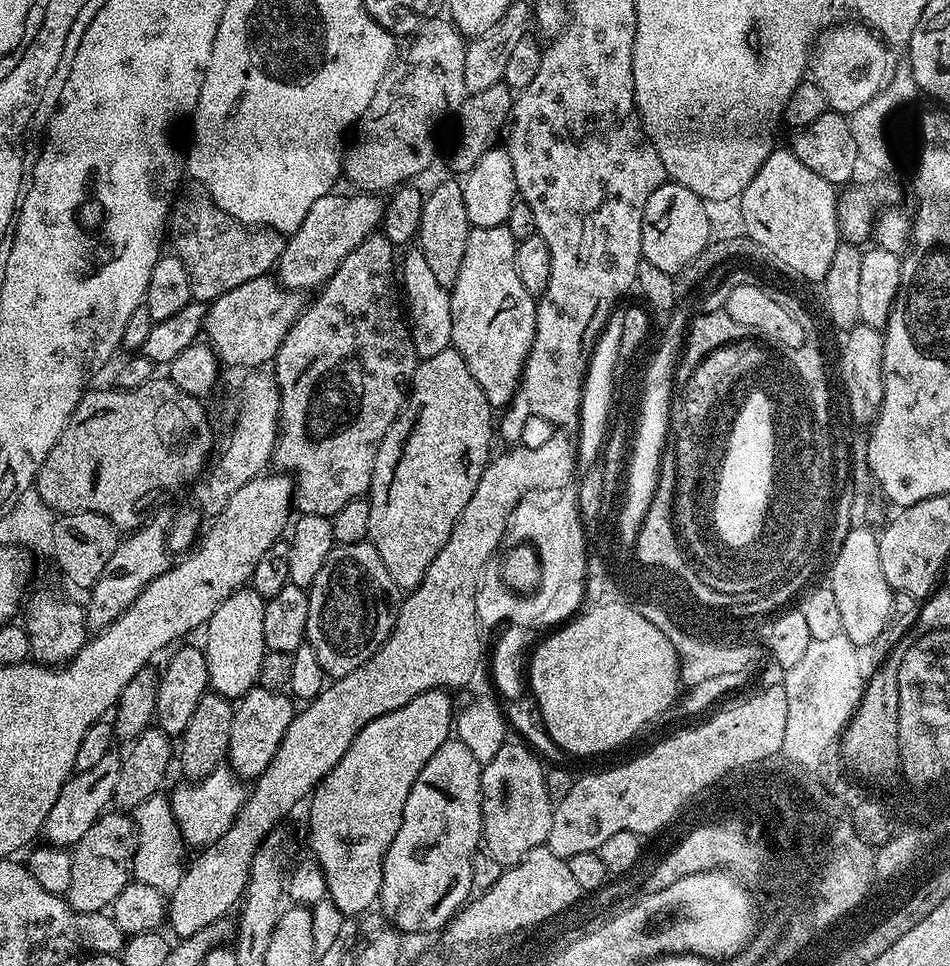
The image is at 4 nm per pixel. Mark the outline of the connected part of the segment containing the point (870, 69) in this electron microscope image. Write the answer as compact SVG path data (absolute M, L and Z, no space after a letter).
M855 22L856 24L836 24L824 30L814 43L814 55L810 60L810 76L816 81L816 85L826 95L828 108L833 112L850 115L870 100L883 89L888 82L892 63L888 60L889 49L881 40L881 37L868 28L867 25Z

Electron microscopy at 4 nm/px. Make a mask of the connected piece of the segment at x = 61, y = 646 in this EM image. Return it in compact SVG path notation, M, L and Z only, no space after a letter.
M33 587L26 596L28 617L22 620L28 629L31 659L38 664L63 666L73 660L84 649L90 636L86 631L86 608L83 603L71 600L64 592L56 588Z

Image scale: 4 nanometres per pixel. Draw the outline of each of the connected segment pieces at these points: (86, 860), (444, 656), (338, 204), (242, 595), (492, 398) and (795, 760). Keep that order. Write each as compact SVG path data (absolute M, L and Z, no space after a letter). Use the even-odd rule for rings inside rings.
M116 810L109 811L96 820L94 826L90 826L90 830L86 830L86 834L82 834L82 838L71 849L72 872L70 890L66 894L66 899L68 905L75 912L104 912L111 909L114 898L118 898L118 894L122 894L124 887L130 883L130 877L132 876L132 850L134 847L134 824L129 817L127 820L124 816L127 815L121 814Z
M556 434L560 436L552 436L549 440L541 442L537 448L516 448L520 446L512 446L509 452L493 455L488 461L486 470L482 474L482 478L478 478L478 486L471 496L470 502L466 502L466 510L462 510L462 514L458 514L454 530L450 530L450 538L446 542L446 546L442 546L442 550L438 550L438 558L434 558L434 562L430 562L430 570L426 570L426 578L422 578L422 582L417 588L411 589L401 599L396 610L396 621L392 627L392 632L388 636L388 641L374 653L366 662L362 662L362 666L358 666L358 670L350 670L350 674L345 676L337 676L325 688L323 688L316 697L307 701L303 705L304 708L293 715L290 726L286 730L286 734L282 738L282 742L278 746L271 762L266 766L266 770L260 776L255 777L256 784L247 793L246 799L242 807L240 807L240 815L236 817L236 821L230 826L230 830L226 830L226 834L222 834L222 838L218 838L213 844L209 844L207 848L197 851L196 861L187 865L186 871L182 874L182 878L178 882L178 886L170 894L170 899L166 904L166 924L177 932L177 937L183 938L190 934L198 934L198 930L202 930L206 926L210 926L216 920L223 919L232 907L235 909L241 903L241 899L247 889L248 875L251 872L251 860L254 854L259 850L259 846L273 831L277 829L280 819L299 802L300 799L311 797L315 787L320 781L324 780L330 774L330 770L334 770L334 766L338 766L338 762L342 758L342 754L346 754L346 750L350 750L350 742L354 742L354 738L368 723L374 718L382 718L382 714L390 714L390 710L398 710L402 706L406 706L406 702L410 702L410 698L418 698L418 694L422 694L426 690L434 690L435 688L443 688L445 690L453 690L452 688L460 688L463 684L468 684L472 680L472 675L476 672L476 667L480 664L480 639L482 633L478 622L476 621L476 587L480 581L480 575L484 572L484 567L493 559L491 557L496 552L496 547L500 543L505 543L506 533L508 530L508 519L512 517L512 512L525 499L527 492L532 492L535 488L564 488L572 480L572 475L577 475L578 465L576 463L576 444L568 441L564 434Z
M329 194L318 198L318 202L310 206L310 214L302 218L302 226L298 226L298 230L285 239L278 265L278 279L284 287L293 290L319 289L332 277L334 270L342 266L342 258L346 258L350 250L357 248L381 227L385 205L379 195L336 195Z
M250 586L239 588L209 618L203 633L204 657L208 671L208 686L229 702L239 701L250 689L257 687L265 654L262 638L262 614L265 600Z
M507 224L474 228L466 238L466 255L462 258L462 270L450 289L452 293L452 343L451 347L462 354L466 370L474 374L474 382L482 386L486 402L494 410L503 410L512 403L520 390L520 376L530 354L530 346L536 333L537 301L522 286L518 270L514 266L514 254L518 241L510 234Z
M843 634L834 638L810 642L797 665L785 671L782 678L786 690L786 735L783 745L788 749L789 761L796 768L811 770L822 762L824 748L832 744L840 724L848 712L855 714L868 678L876 671L878 661L867 644L850 642Z

